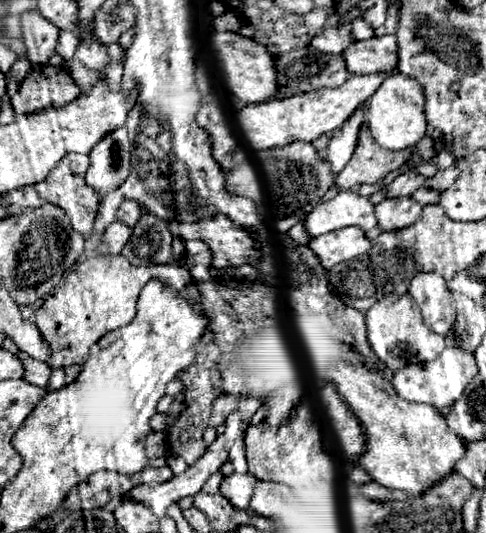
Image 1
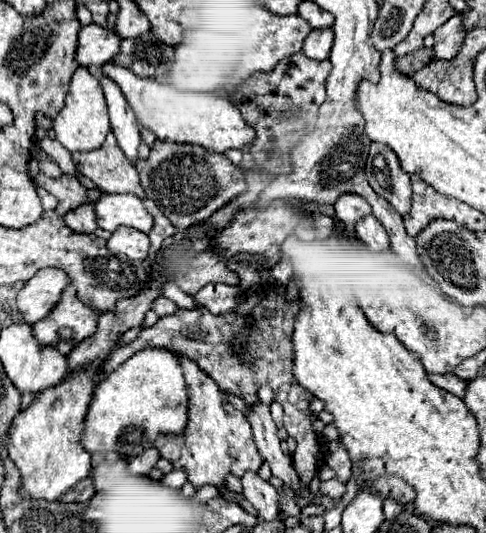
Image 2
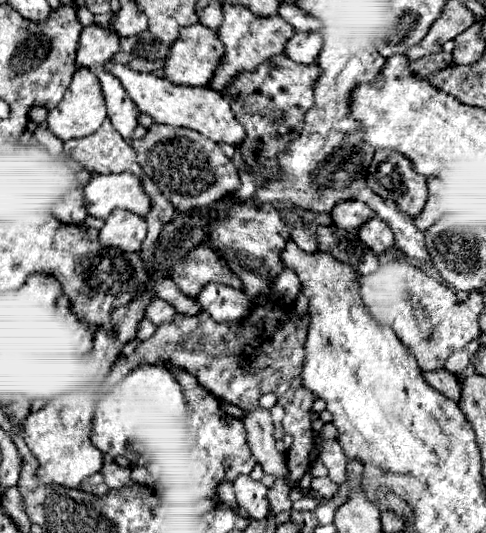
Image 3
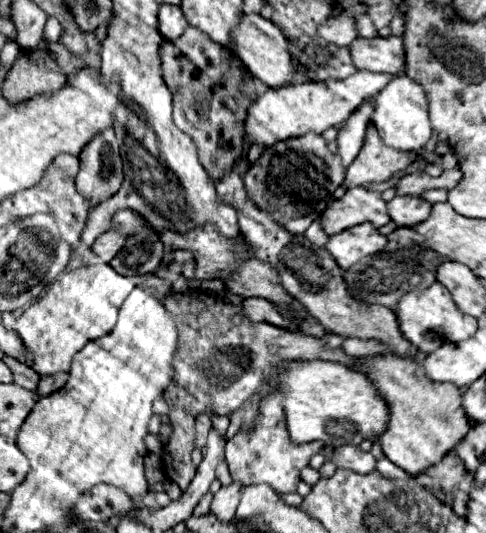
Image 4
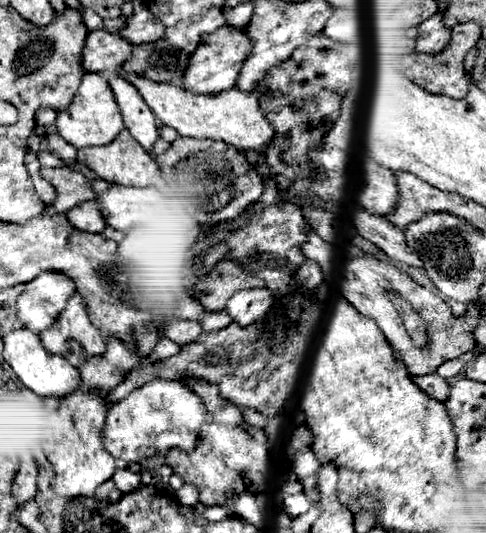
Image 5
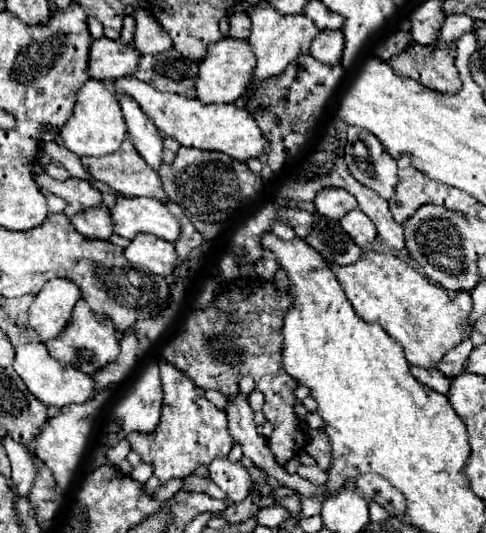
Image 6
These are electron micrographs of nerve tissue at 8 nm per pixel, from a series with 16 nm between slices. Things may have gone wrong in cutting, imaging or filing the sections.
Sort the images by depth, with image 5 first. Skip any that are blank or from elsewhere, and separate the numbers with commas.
5, 3, 2, 6, 4, 1

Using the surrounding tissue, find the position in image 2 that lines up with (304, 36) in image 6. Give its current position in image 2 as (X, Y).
(297, 36)

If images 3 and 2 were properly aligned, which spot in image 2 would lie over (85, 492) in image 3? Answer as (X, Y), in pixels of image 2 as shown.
(67, 503)

